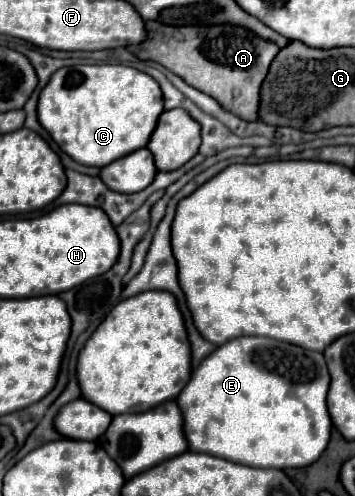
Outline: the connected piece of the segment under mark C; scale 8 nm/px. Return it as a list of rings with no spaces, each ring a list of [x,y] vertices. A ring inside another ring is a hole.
[[[75,65],[53,73],[39,95],[39,123],[53,141],[77,163],[105,167],[149,143],[163,113],[159,83],[127,65]]]

